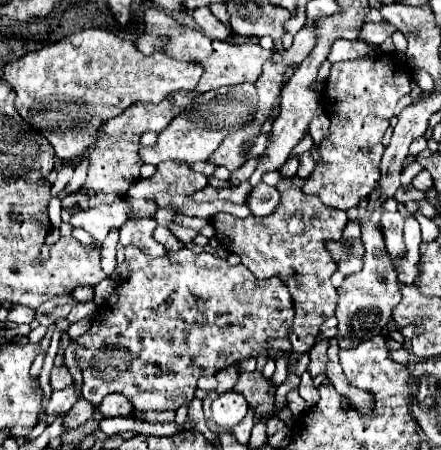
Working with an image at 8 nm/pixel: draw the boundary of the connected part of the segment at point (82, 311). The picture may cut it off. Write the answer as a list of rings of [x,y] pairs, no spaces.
[[[79,302],[77,303],[67,316],[67,319],[70,323],[76,323],[79,320],[88,317],[92,317],[94,315],[96,306],[91,302]]]

